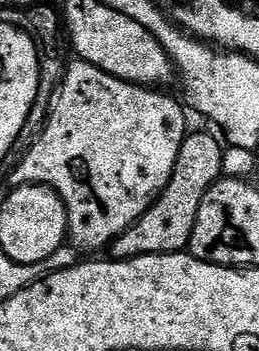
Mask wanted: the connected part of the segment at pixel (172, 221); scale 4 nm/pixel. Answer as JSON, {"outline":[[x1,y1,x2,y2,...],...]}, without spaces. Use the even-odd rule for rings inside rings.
{"outline":[[190,132,186,136,175,171,167,187,158,195,157,202,126,233,113,240,111,253,116,260,129,261,133,257,188,250,189,240,195,231,195,219,199,219,199,207,203,207,207,191,222,176,225,153,221,150,222,142,218,141,209,133]]}

